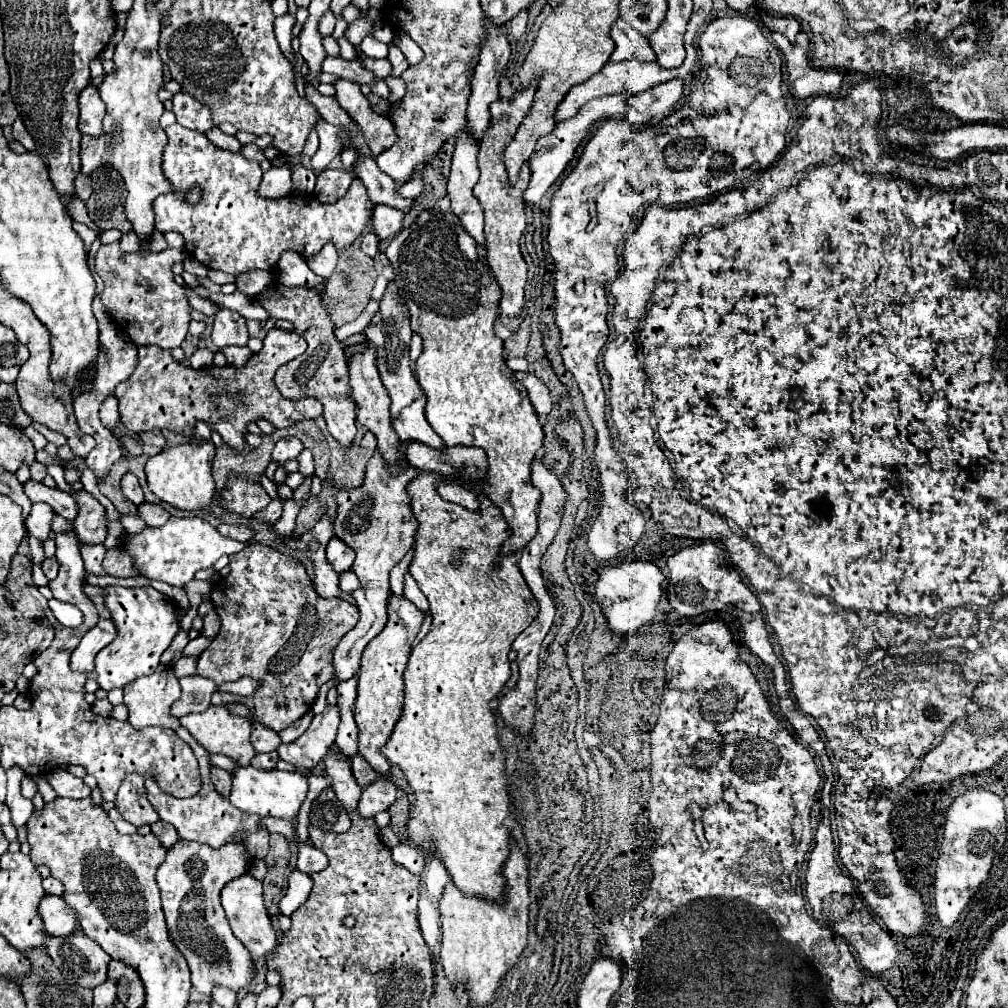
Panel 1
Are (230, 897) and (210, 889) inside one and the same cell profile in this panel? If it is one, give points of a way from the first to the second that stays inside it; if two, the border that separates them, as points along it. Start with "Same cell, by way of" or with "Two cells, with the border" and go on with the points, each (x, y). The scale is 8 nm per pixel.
Two cells, with the border (247, 873), (234, 878), (234, 880), (230, 880), (225, 885), (225, 888), (220, 892), (220, 902), (228, 917), (234, 936), (248, 949)

